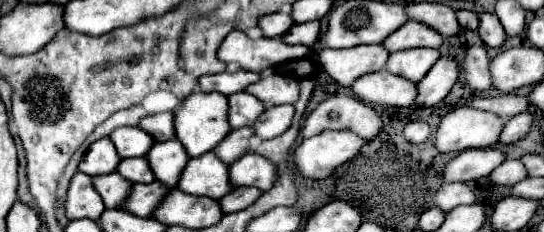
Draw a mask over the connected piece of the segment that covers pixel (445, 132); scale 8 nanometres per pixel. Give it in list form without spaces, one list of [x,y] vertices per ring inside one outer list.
[[[461,106],[449,112],[435,134],[435,146],[439,152],[463,152],[469,148],[487,148],[499,142],[505,120],[481,112],[473,106]]]

